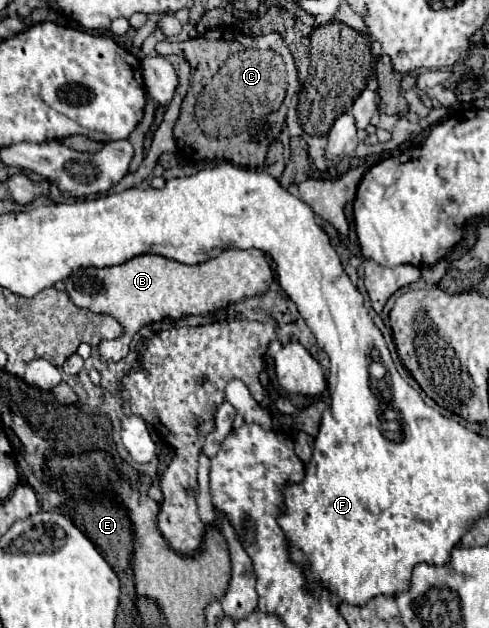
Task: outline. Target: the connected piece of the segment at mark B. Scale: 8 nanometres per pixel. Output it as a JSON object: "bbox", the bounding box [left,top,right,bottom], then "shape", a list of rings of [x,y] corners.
{"bbox":[65,249,273,363],"shape":[[[227,249],[219,257],[201,265],[183,265],[161,255],[139,255],[113,267],[79,269],[65,281],[65,285],[71,301],[77,307],[93,313],[107,313],[123,325],[125,335],[121,339],[102,340],[99,343],[101,359],[109,363],[121,361],[127,355],[131,337],[145,325],[157,323],[163,317],[181,319],[185,315],[205,315],[223,309],[229,303],[245,297],[263,295],[271,281],[273,271],[259,249]]]}

